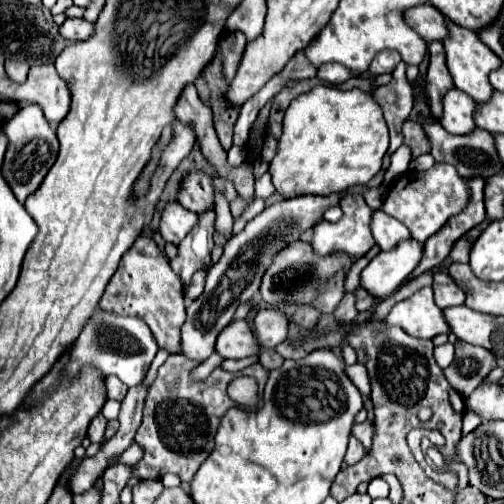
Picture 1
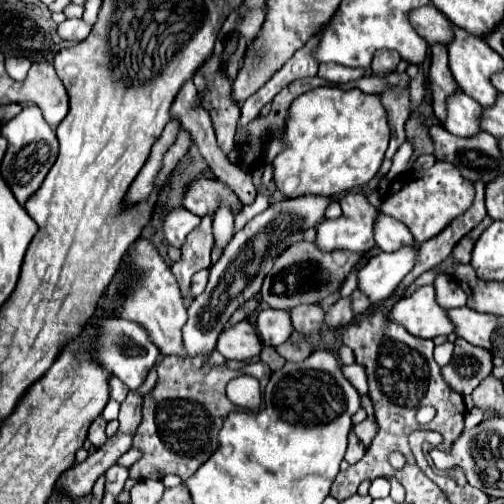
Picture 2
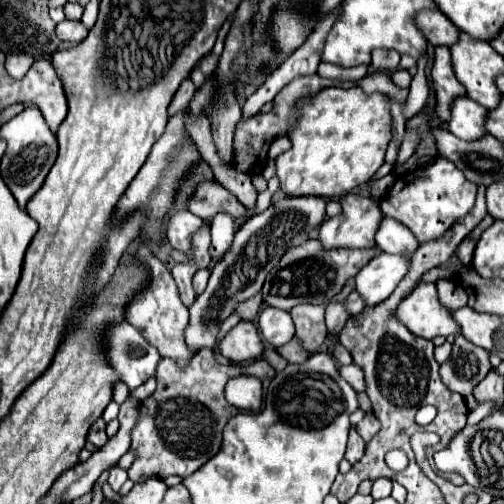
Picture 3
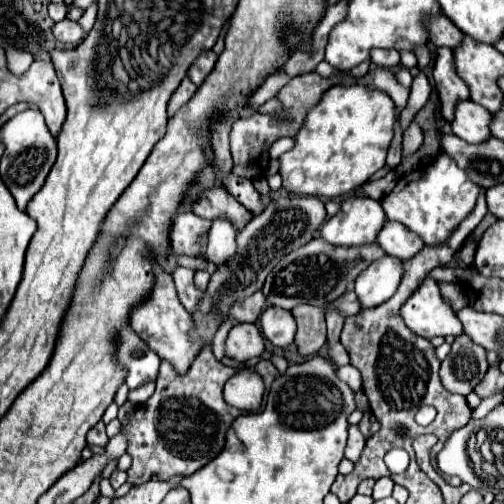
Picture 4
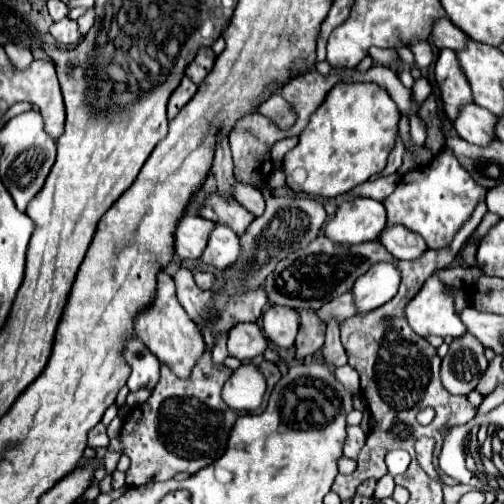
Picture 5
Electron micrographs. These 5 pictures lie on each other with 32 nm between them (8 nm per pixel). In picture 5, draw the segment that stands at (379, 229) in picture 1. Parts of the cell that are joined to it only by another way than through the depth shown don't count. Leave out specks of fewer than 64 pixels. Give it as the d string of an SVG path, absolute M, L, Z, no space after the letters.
M392 226L392 228L382 230L380 242L398 260L416 260L428 248L420 234L404 228L404 226Z

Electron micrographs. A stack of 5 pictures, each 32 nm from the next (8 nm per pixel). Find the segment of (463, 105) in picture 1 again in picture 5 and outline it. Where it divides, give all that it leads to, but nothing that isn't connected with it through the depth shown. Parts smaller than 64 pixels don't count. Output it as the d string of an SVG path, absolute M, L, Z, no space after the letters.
M468 104L462 108L460 116L456 118L454 128L458 136L464 138L466 142L484 146L484 144L492 144L492 140L498 140L496 138L496 120L498 116L480 108L478 104Z

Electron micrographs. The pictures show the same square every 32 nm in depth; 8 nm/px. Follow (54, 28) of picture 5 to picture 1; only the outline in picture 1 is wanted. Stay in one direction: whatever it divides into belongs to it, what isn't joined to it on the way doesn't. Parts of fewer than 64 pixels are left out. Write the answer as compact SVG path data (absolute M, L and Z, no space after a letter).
M68 18L60 26L60 36L64 36L66 40L72 40L72 42L88 40L92 32L94 32L94 24L86 22L84 18Z

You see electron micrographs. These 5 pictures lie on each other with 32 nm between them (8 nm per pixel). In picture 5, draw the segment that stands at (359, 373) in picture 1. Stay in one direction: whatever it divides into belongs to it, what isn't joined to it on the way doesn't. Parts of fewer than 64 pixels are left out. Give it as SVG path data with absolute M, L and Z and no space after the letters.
M341 366L334 370L336 378L342 380L342 384L348 388L348 392L351 395L356 395L360 392L360 377L358 372L350 366Z

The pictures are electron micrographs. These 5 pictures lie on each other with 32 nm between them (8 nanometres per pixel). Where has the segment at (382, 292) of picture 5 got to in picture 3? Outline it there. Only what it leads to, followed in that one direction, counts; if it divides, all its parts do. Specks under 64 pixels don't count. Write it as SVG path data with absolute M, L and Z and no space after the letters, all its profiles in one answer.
M380 254L356 276L356 292L362 296L366 306L376 306L384 302L398 286L398 282L408 272L410 258Z

